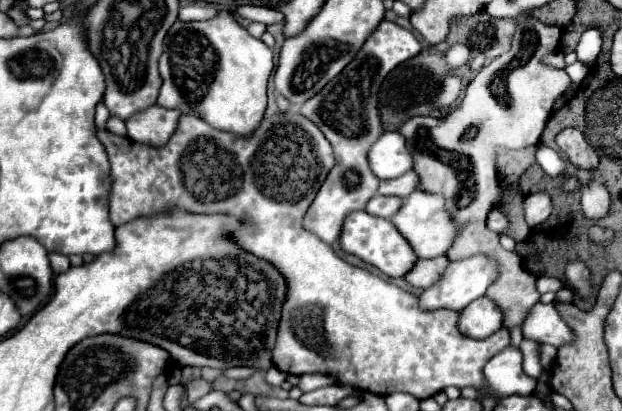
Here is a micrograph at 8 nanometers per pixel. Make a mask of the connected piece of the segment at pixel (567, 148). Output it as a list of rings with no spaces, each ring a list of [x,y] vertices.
[[[566,127],[556,135],[558,147],[568,155],[570,163],[580,169],[596,169],[598,167],[598,155],[596,151],[586,143],[584,135],[576,127]]]

